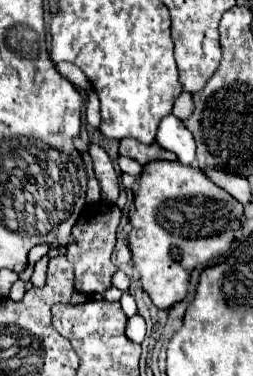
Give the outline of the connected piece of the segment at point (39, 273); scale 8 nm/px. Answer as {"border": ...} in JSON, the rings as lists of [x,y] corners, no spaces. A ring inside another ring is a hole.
{"border":[[[44,255],[38,263],[36,263],[36,267],[34,267],[34,275],[32,275],[32,279],[30,279],[30,283],[34,285],[34,287],[44,287],[46,285],[46,267],[48,267],[48,255]]]}

